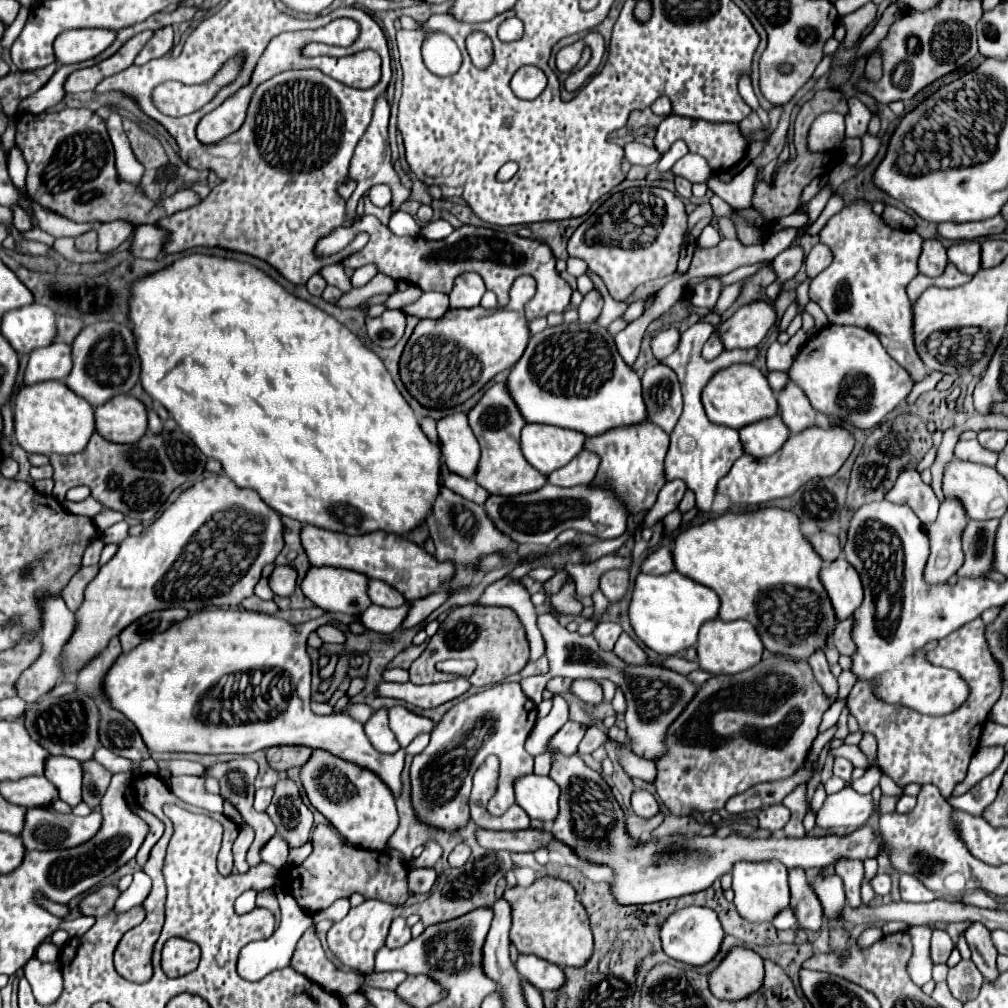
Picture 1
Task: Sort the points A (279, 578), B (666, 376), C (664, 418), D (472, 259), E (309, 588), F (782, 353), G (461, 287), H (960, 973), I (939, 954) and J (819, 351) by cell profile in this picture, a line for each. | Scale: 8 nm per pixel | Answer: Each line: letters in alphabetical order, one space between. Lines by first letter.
A
B C
D
E
F
G
H
I
J

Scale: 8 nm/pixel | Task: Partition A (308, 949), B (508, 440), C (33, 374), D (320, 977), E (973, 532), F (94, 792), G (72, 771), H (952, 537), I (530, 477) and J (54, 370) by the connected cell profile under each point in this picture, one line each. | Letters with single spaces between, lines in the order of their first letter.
A D
B I
C J
E
F
G
H

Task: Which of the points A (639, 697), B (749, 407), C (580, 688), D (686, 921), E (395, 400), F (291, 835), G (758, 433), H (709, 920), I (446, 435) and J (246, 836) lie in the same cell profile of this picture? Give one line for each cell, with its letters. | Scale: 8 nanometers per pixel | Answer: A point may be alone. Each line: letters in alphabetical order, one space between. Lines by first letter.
A
B
C
D H
E
F
G
I
J

